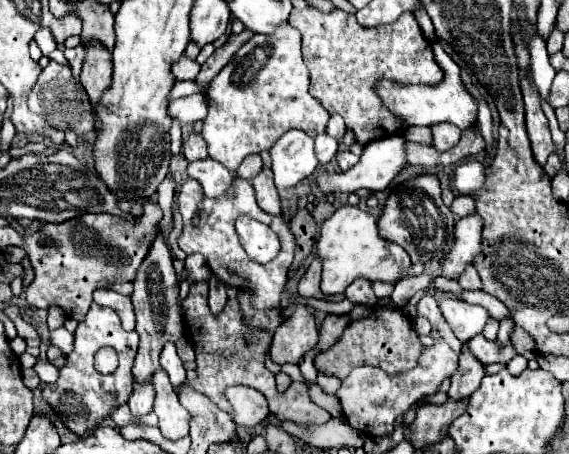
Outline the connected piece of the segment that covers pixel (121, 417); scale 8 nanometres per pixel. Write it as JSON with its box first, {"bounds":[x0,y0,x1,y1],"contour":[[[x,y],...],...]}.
{"bounds":[112,404,132,426],"contour":[[[124,404],[124,406],[120,406],[120,410],[116,410],[116,414],[112,414],[112,420],[116,422],[116,426],[126,426],[126,424],[130,424],[132,422],[132,412],[128,410],[128,406]]]}

